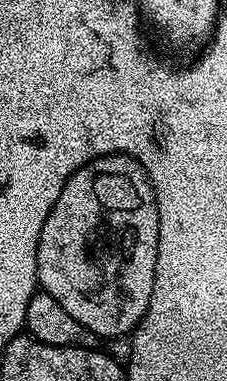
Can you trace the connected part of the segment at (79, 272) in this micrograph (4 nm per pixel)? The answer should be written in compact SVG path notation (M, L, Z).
M101 156L99 160L92 160L73 174L62 186L62 194L58 194L58 202L50 210L46 222L42 226L42 234L38 238L38 258L36 259L36 283L70 318L82 322L86 330L90 330L97 338L104 336L124 336L136 331L140 319L146 314L146 306L150 306L150 294L154 290L154 278L156 277L156 263L158 262L158 210L156 199L152 193L152 184L144 172L144 167L139 160L133 160L130 156Z

